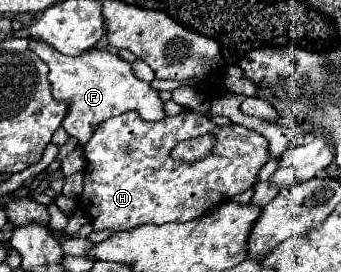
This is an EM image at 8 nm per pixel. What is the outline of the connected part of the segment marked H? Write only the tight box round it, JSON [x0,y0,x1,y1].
[80,111,270,231]

